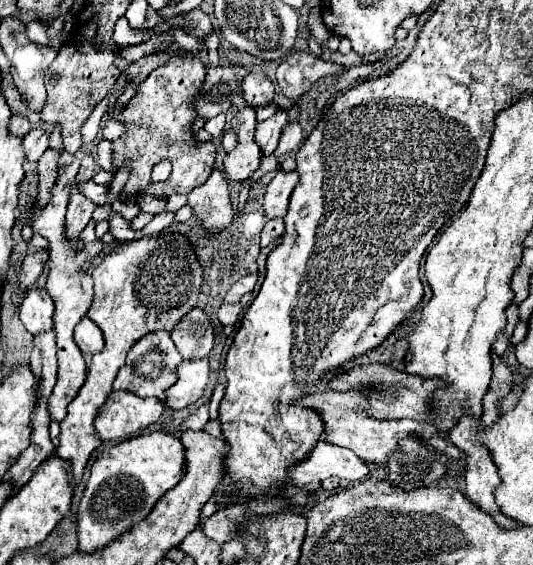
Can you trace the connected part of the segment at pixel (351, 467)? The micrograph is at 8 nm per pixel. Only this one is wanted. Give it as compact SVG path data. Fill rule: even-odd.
M319 440L315 450L303 462L289 468L289 480L295 486L305 486L309 482L321 482L329 476L359 482L369 474L369 466L357 458L351 450L333 446Z

